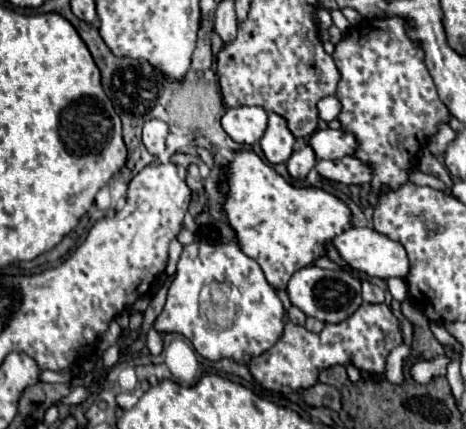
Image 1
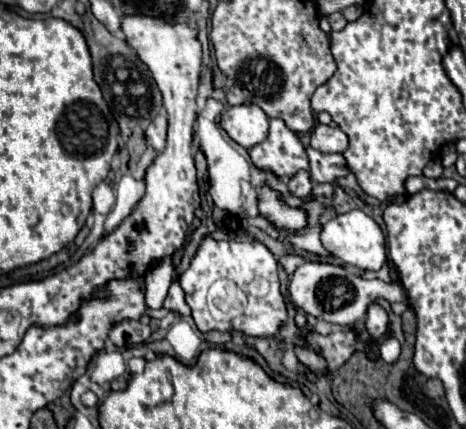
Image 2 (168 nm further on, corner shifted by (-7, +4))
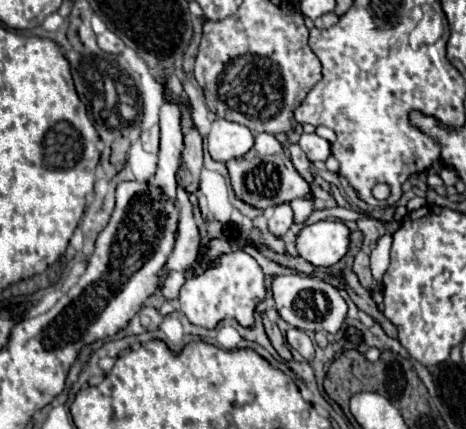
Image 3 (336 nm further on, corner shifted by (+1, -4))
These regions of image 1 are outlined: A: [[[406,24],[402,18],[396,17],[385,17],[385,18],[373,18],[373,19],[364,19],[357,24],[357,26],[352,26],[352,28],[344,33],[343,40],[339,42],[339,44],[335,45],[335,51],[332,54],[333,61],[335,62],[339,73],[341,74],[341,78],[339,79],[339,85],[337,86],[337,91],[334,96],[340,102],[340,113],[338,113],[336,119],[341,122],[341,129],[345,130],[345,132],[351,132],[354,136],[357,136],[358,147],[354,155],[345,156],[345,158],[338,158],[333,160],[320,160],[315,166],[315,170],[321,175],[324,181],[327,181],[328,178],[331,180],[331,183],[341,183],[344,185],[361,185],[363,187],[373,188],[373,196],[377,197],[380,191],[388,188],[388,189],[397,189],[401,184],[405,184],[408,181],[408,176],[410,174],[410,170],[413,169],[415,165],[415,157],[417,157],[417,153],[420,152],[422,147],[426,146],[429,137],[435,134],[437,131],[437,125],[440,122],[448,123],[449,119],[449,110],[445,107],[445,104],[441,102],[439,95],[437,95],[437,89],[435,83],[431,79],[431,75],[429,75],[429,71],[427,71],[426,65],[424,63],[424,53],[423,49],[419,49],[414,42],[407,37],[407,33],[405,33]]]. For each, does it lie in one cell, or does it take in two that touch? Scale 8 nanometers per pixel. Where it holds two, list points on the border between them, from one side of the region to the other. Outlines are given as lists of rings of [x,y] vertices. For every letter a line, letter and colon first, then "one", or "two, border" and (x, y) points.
A: two, border (354, 154), (372, 167), (372, 178), (369, 186)

